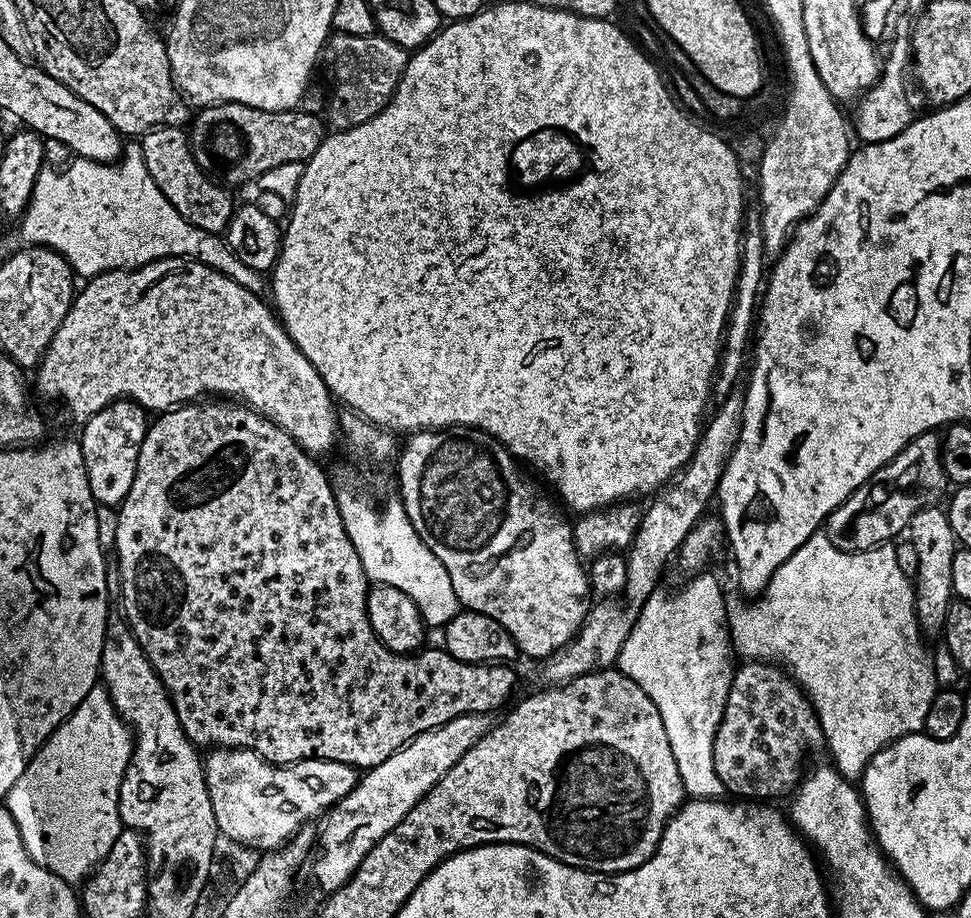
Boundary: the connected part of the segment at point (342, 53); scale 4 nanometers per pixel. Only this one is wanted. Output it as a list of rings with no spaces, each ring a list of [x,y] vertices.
[[[336,32],[329,35],[326,45],[328,72],[336,85],[332,88],[332,101],[327,101],[326,112],[332,119],[332,128],[343,130],[370,122],[390,102],[398,82],[408,65],[409,49],[390,42],[382,35],[351,36]]]

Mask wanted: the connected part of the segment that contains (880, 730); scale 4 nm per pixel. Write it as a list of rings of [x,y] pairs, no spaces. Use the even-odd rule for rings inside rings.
[[[823,531],[814,533],[770,578],[770,582],[759,593],[753,604],[739,604],[738,601],[729,599],[728,605],[728,634],[732,638],[732,651],[737,657],[747,658],[752,662],[775,662],[777,665],[786,666],[793,680],[804,689],[804,695],[812,701],[816,710],[816,717],[820,720],[820,729],[824,731],[824,744],[832,755],[831,763],[837,772],[849,782],[859,781],[864,775],[864,768],[874,754],[884,745],[892,741],[909,736],[912,732],[923,732],[926,722],[926,710],[930,710],[930,702],[934,702],[938,691],[936,675],[932,669],[932,656],[924,649],[925,637],[922,635],[919,624],[916,623],[916,601],[914,599],[913,581],[902,574],[898,566],[895,547],[891,543],[879,544],[877,548],[867,548],[865,552],[843,552],[830,542],[830,538]]]

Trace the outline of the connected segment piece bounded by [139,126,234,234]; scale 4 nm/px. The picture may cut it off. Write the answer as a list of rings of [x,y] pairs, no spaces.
[[[180,126],[152,128],[144,133],[139,145],[142,158],[146,162],[146,170],[150,170],[150,178],[154,178],[158,190],[166,194],[174,210],[178,210],[182,218],[202,230],[223,233],[234,211],[232,196],[228,193],[231,191],[198,166],[192,156],[192,146],[188,143],[185,129]]]

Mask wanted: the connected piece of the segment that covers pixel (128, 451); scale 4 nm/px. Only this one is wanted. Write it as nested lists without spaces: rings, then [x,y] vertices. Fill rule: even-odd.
[[[121,398],[107,404],[105,408],[98,410],[98,414],[83,421],[84,433],[78,436],[78,443],[82,450],[92,497],[96,499],[97,505],[119,506],[124,503],[126,494],[130,494],[130,486],[134,486],[138,454],[149,425],[144,416],[146,417],[145,409],[139,404]]]

